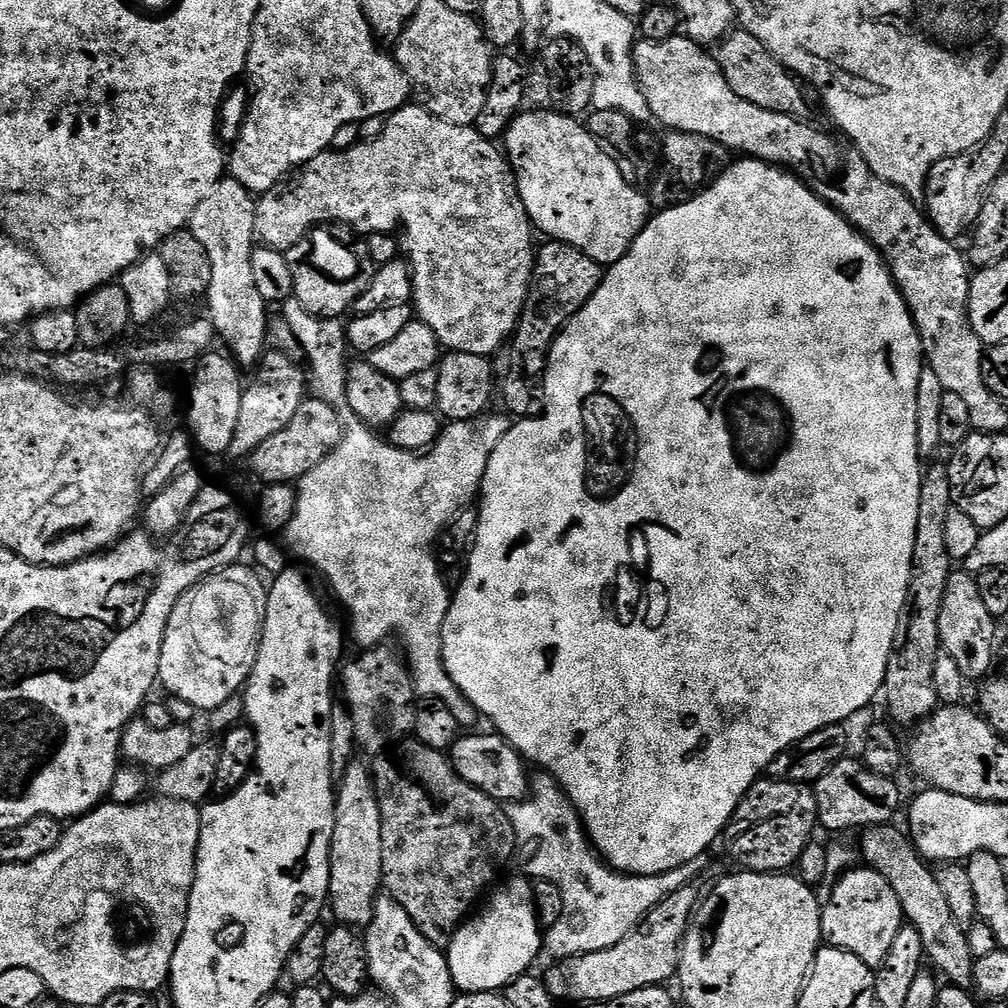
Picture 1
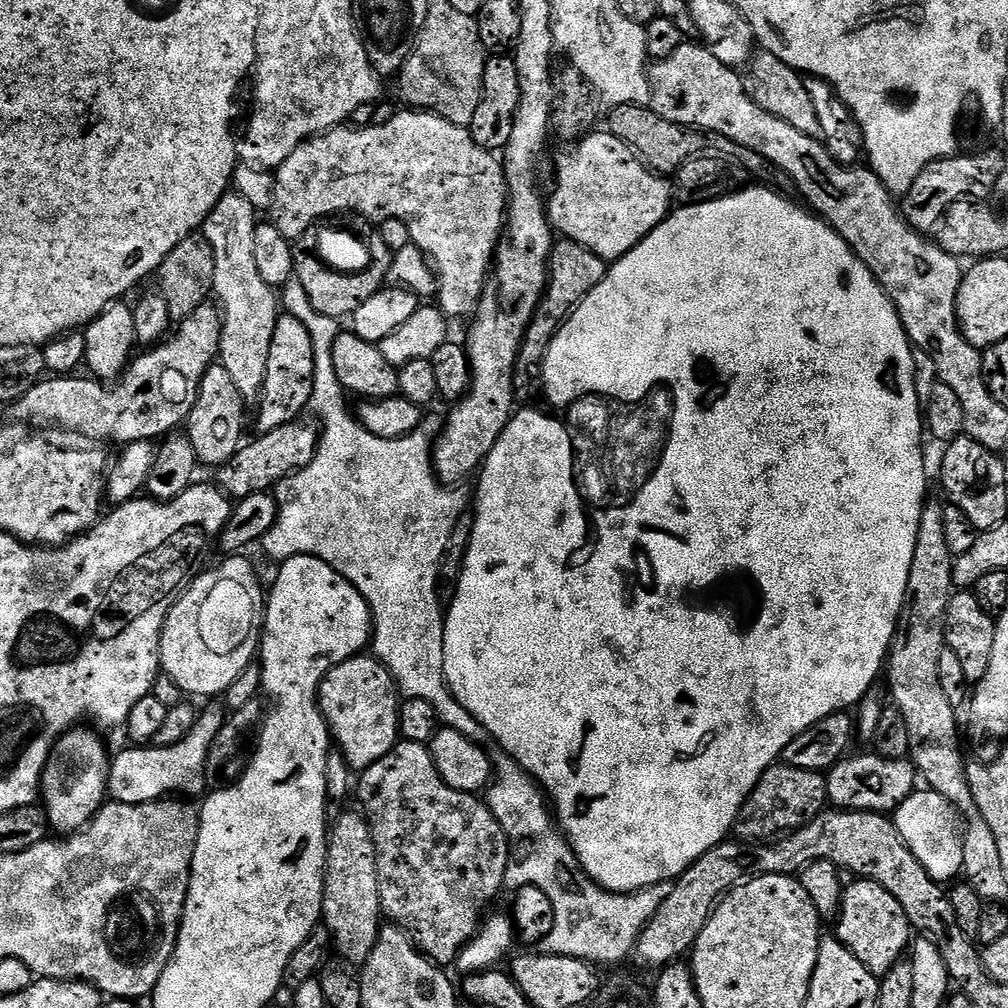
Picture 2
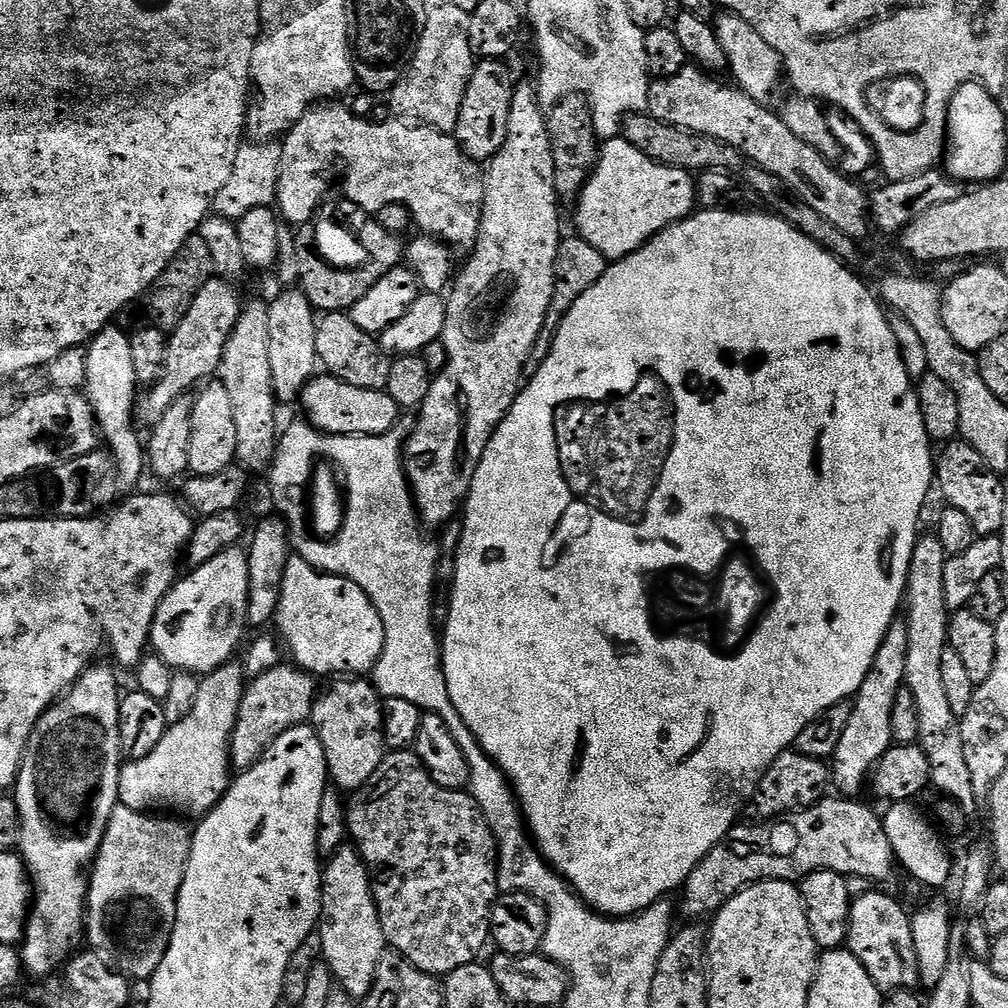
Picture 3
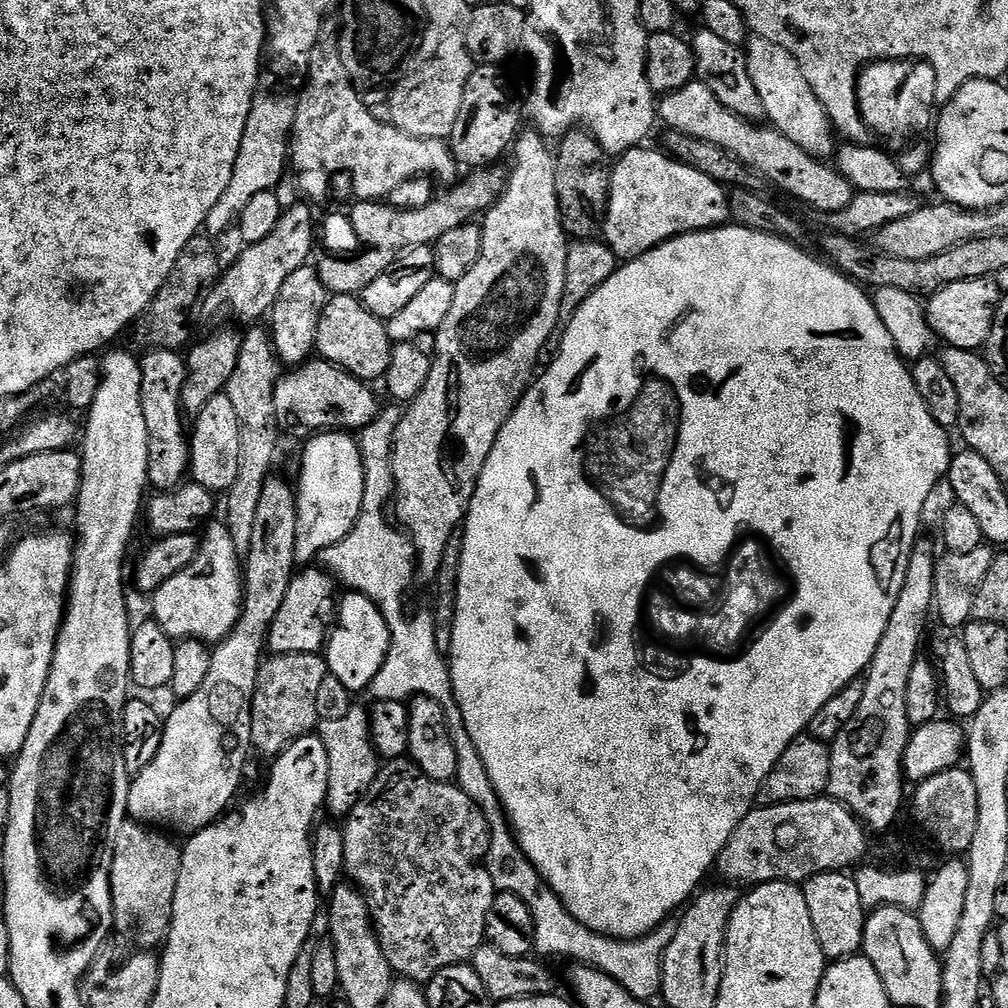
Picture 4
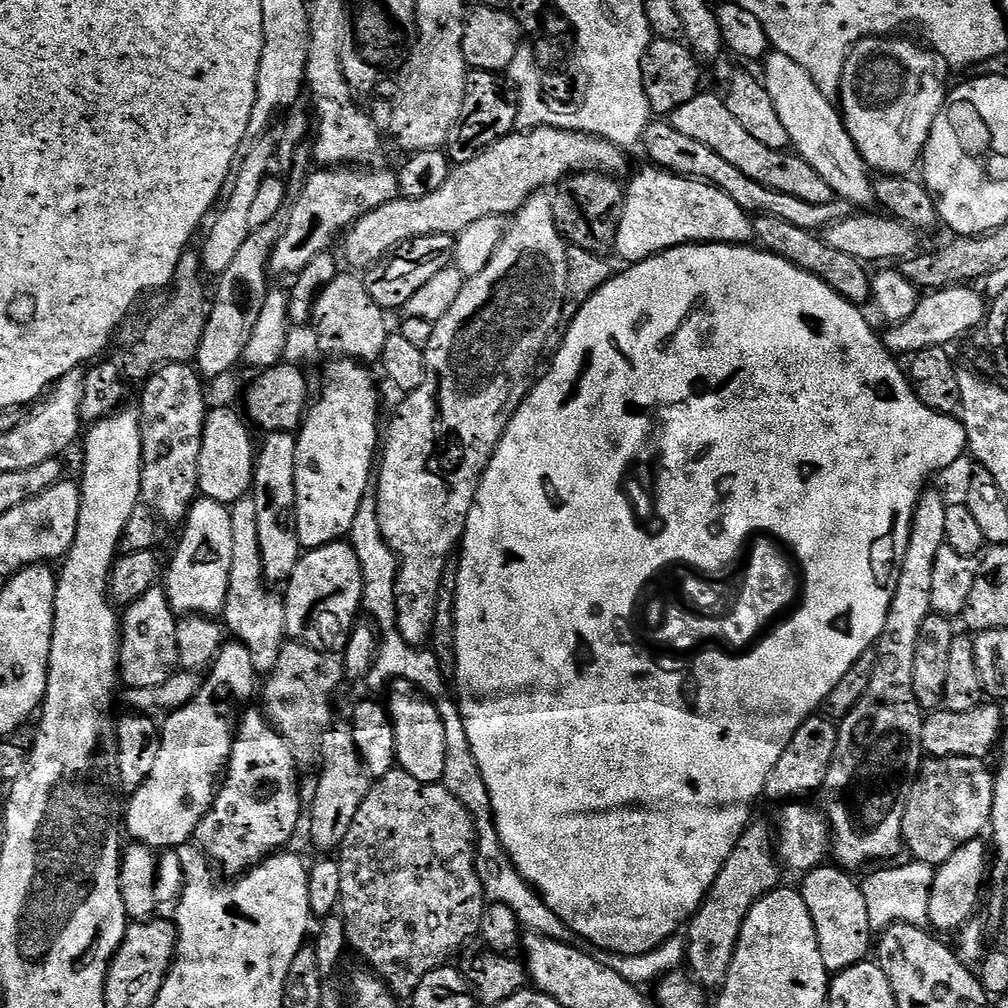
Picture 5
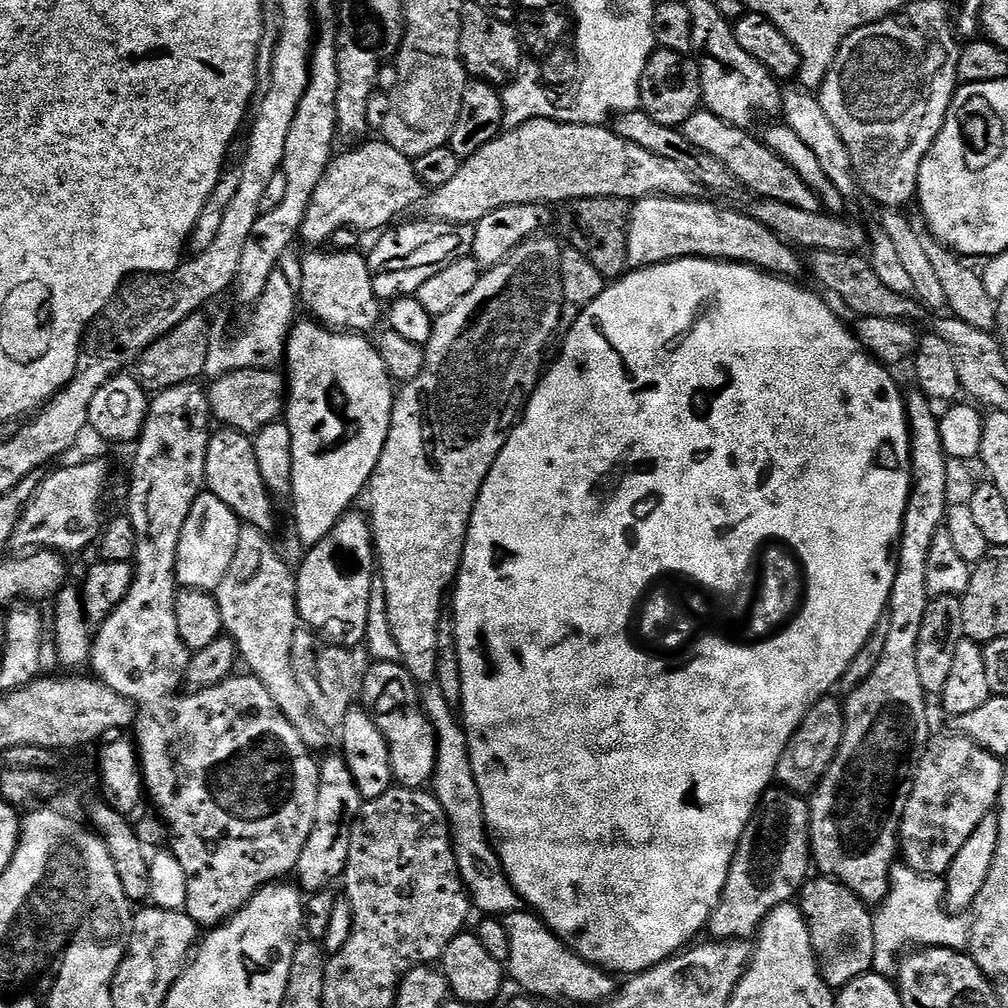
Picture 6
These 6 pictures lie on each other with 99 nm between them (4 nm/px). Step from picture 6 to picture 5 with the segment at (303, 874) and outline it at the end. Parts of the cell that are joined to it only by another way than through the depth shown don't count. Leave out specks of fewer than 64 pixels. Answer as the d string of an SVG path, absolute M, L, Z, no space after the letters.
M333 723L320 740L318 751L320 751L320 777L316 780L316 793L312 796L312 844L324 851L321 853L332 854L342 846L346 834L350 834L350 822L354 822L354 814L358 814L358 806L362 806L374 780L365 770L362 758L358 754L351 723Z

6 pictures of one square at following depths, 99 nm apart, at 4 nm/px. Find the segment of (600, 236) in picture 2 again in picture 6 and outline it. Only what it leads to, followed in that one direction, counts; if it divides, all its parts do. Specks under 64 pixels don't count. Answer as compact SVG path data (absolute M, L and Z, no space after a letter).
M647 196L645 200L638 200L632 204L632 217L628 220L628 267L635 270L638 268L653 268L656 264L667 264L669 260L683 260L685 258L699 258L702 260L722 260L730 264L748 264L752 268L758 268L762 272L770 272L774 276L781 278L796 278L800 268L802 272L802 260L798 257L797 249L790 244L785 244L784 241L778 239L773 232L766 230L766 226L762 226L762 222L758 222L751 216L740 212L735 212L732 208L719 208L716 204L707 204L704 198L695 200L675 200L669 196Z

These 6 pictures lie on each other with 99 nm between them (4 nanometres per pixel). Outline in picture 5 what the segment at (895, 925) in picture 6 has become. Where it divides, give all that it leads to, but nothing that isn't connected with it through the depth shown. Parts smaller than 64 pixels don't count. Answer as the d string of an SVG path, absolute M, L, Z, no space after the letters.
M917 860L907 863L877 867L872 870L877 870L877 872L869 871L867 873L869 876L862 880L866 910L870 914L870 926L873 933L879 934L894 923L913 924L919 928L928 924L928 915L930 914L928 903L930 902L932 883L936 877L936 868Z

